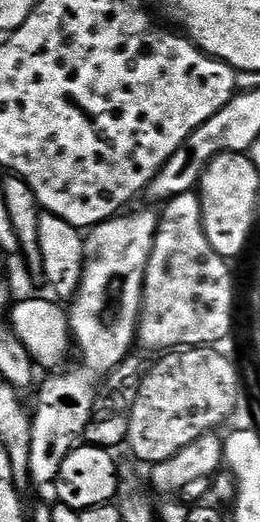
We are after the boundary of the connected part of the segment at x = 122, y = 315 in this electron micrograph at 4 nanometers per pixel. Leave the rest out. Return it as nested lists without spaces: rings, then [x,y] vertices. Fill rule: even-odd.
[[[135,211],[132,215],[120,213],[113,219],[98,223],[86,232],[83,244],[83,276],[75,298],[69,303],[71,321],[71,342],[74,354],[79,354],[79,363],[72,362],[62,369],[46,376],[43,384],[38,384],[39,396],[35,399],[35,411],[31,415],[31,440],[29,441],[29,479],[37,486],[54,484],[61,473],[61,464],[73,448],[80,446],[86,436],[87,426],[93,413],[95,392],[103,380],[132,354],[139,333],[139,310],[143,304],[143,282],[149,257],[153,253],[155,234],[159,228],[160,216],[151,211]]]

